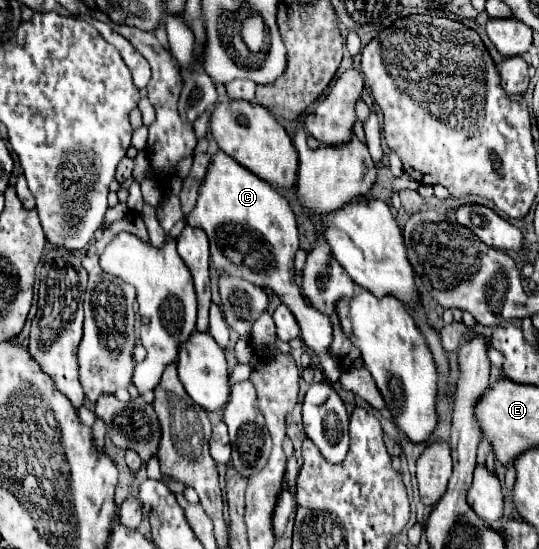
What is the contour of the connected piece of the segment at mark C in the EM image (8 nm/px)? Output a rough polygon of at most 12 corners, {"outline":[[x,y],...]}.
{"outline":[[212,154],[186,224],[220,272],[268,286],[300,324],[324,382],[330,316],[294,280],[298,230],[268,182]]}

